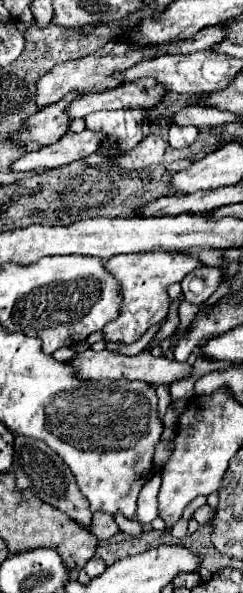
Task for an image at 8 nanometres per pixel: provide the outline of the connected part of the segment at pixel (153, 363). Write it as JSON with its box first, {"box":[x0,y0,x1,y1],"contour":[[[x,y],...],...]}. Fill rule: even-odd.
{"box":[69,350,191,384],"contour":[[[85,350],[83,354],[77,354],[69,360],[69,366],[75,368],[75,374],[81,380],[117,380],[117,378],[127,378],[127,380],[143,380],[147,384],[171,384],[175,380],[181,380],[185,376],[189,376],[191,366],[187,362],[177,362],[177,360],[169,360],[165,356],[155,358],[151,356],[151,352],[141,352],[137,356],[125,356],[119,352],[111,352],[111,350],[101,350],[101,352],[93,352],[93,350]]]}

